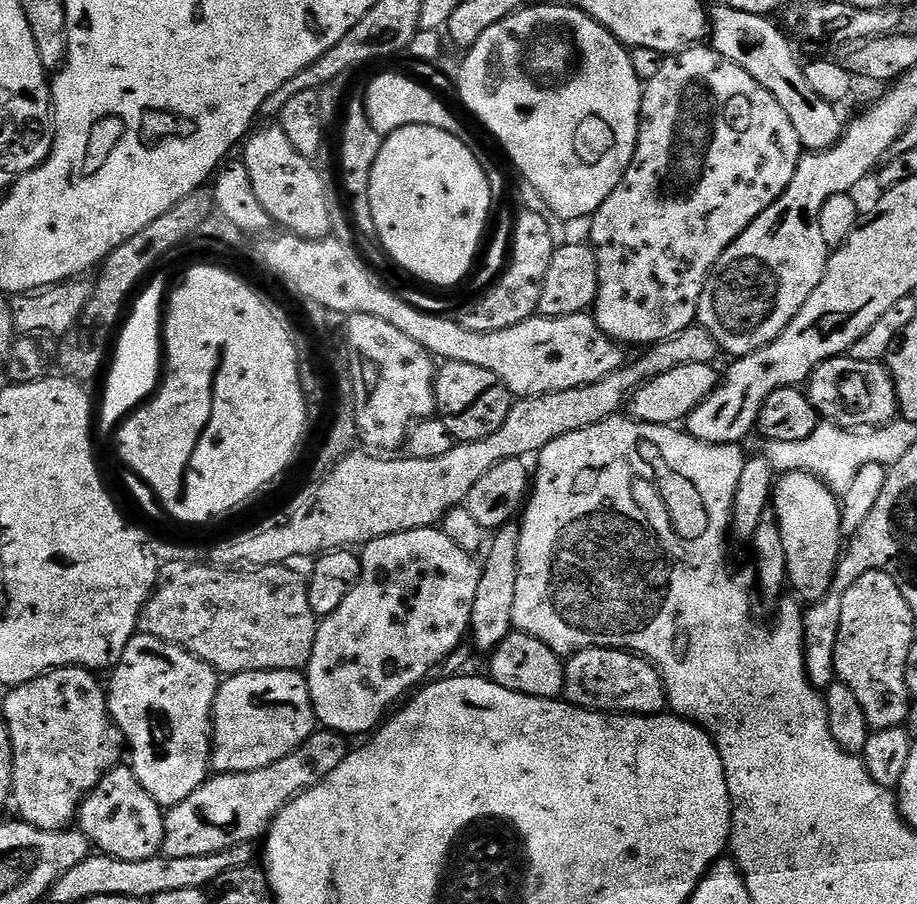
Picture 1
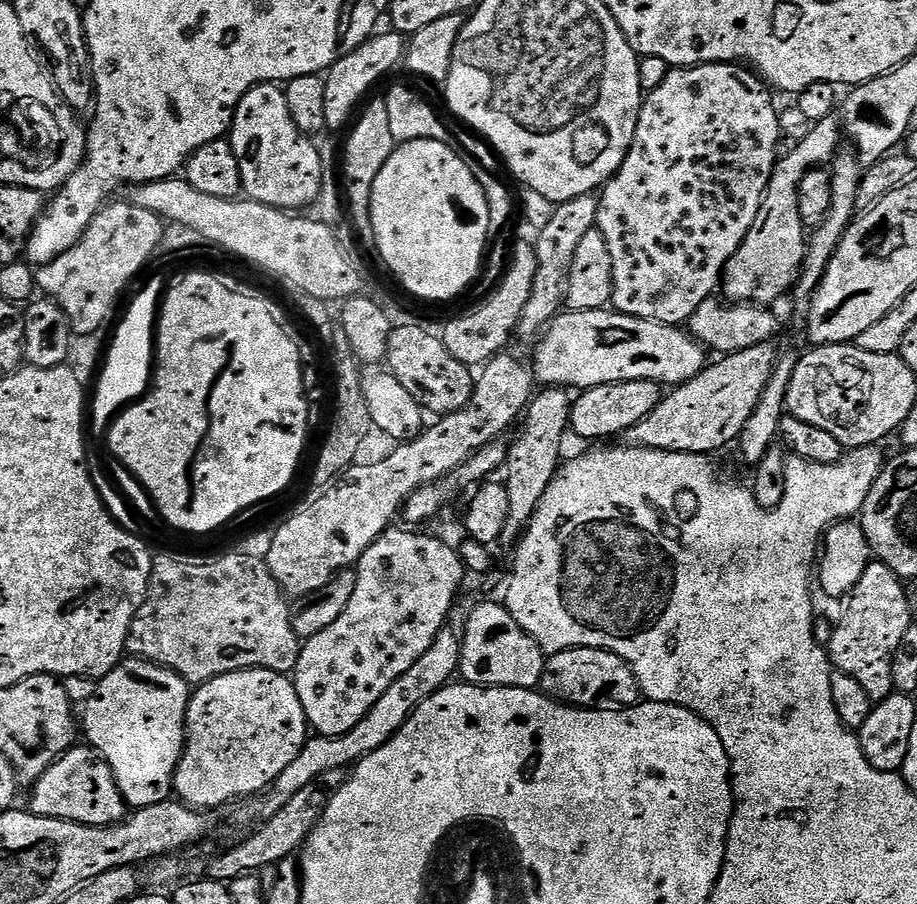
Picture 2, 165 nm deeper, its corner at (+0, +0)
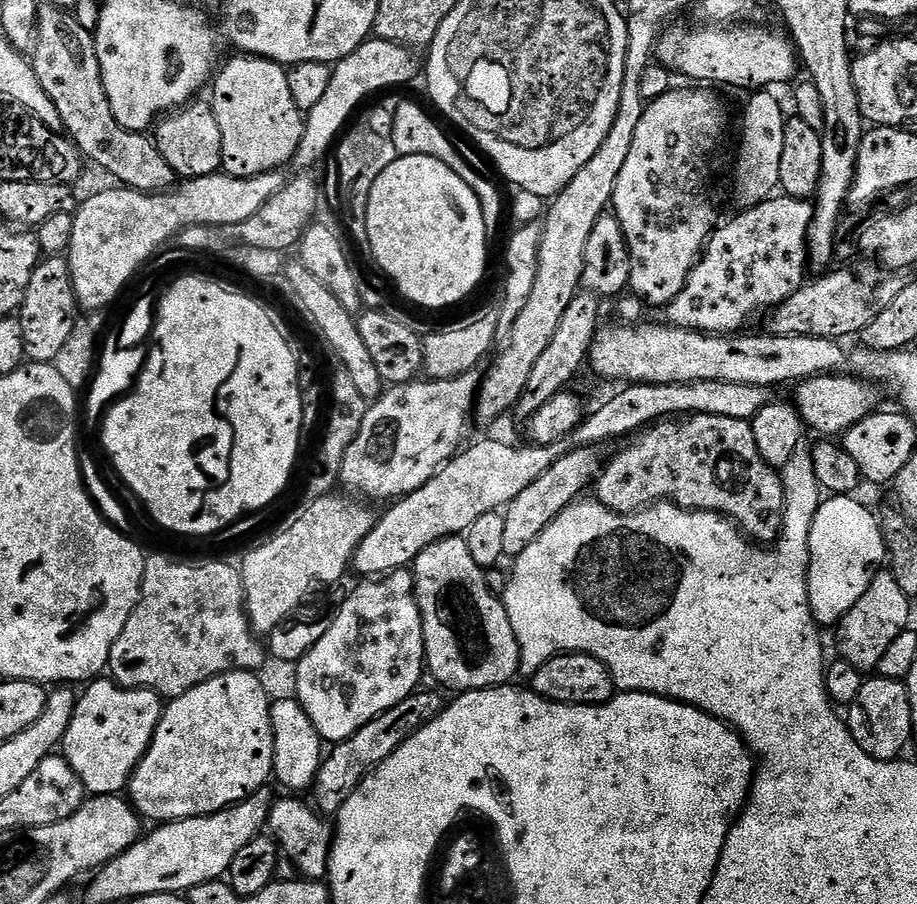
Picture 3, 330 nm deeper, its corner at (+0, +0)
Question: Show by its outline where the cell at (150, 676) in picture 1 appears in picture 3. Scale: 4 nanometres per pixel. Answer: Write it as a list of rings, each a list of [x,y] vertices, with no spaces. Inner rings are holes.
[[[97,678],[85,688],[88,689],[84,693],[79,693],[76,709],[70,718],[70,726],[64,735],[62,755],[70,762],[70,766],[74,766],[74,774],[82,778],[85,793],[94,796],[114,796],[127,789],[128,779],[154,738],[166,704],[159,694],[150,691],[149,688],[121,688],[111,678]]]

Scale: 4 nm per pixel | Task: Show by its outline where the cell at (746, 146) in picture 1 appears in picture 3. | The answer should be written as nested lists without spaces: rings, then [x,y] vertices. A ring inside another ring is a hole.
[[[704,86],[673,87],[662,98],[647,101],[642,122],[634,134],[630,154],[622,165],[622,174],[614,186],[611,211],[626,234],[630,250],[630,288],[645,305],[666,306],[686,286],[694,266],[718,227],[716,208],[708,197],[708,159],[720,144],[728,128],[728,108],[719,91]]]

